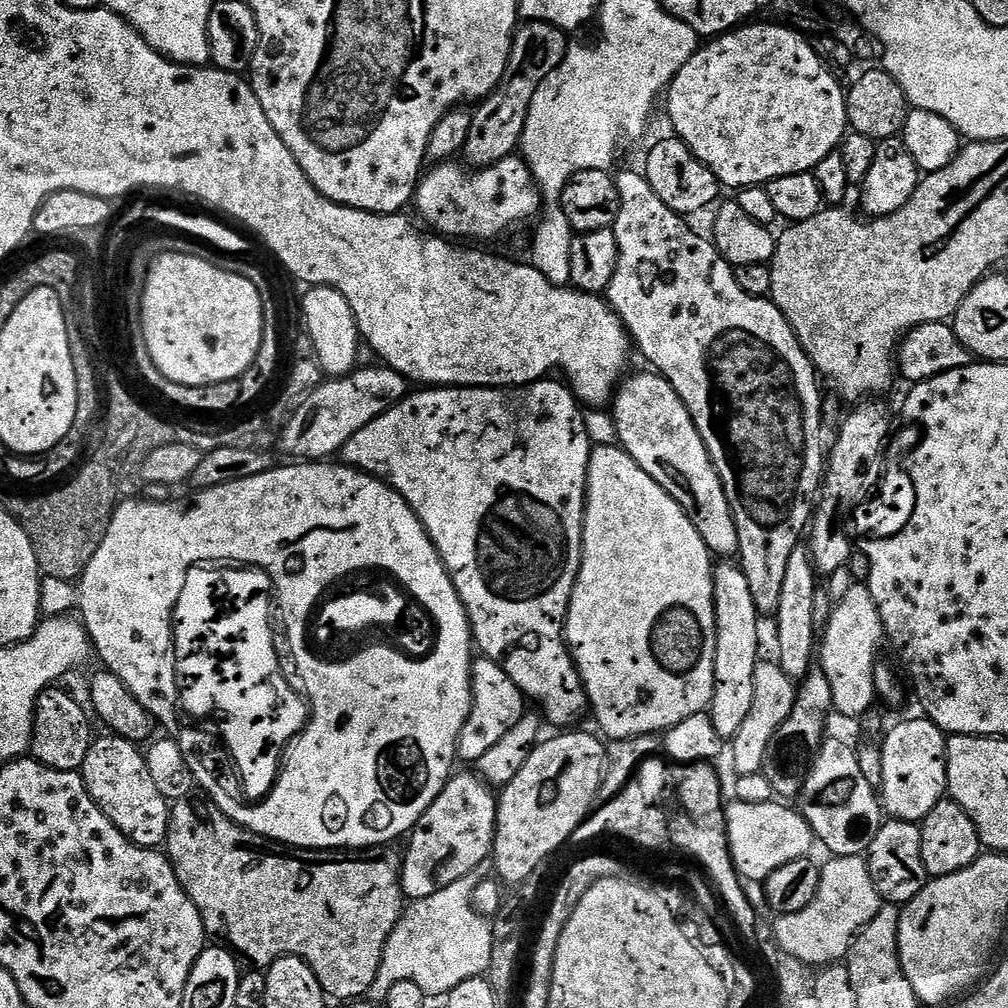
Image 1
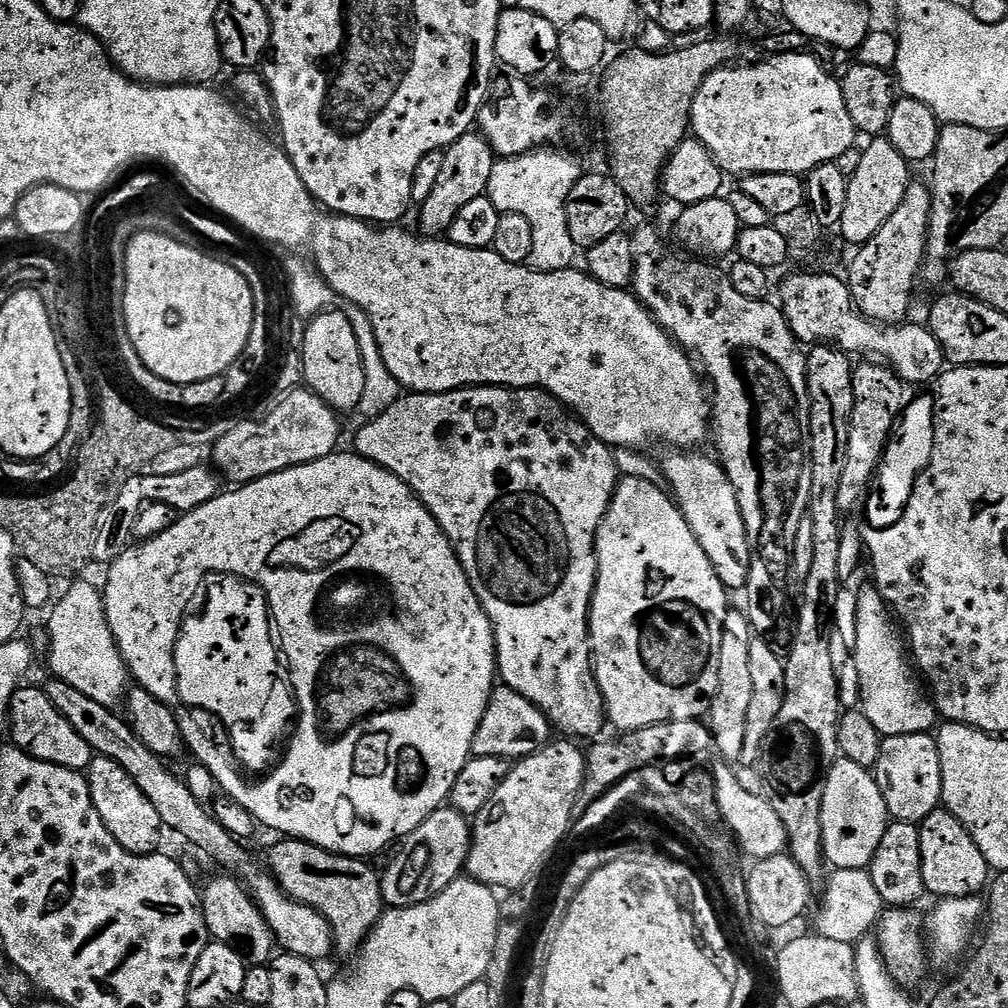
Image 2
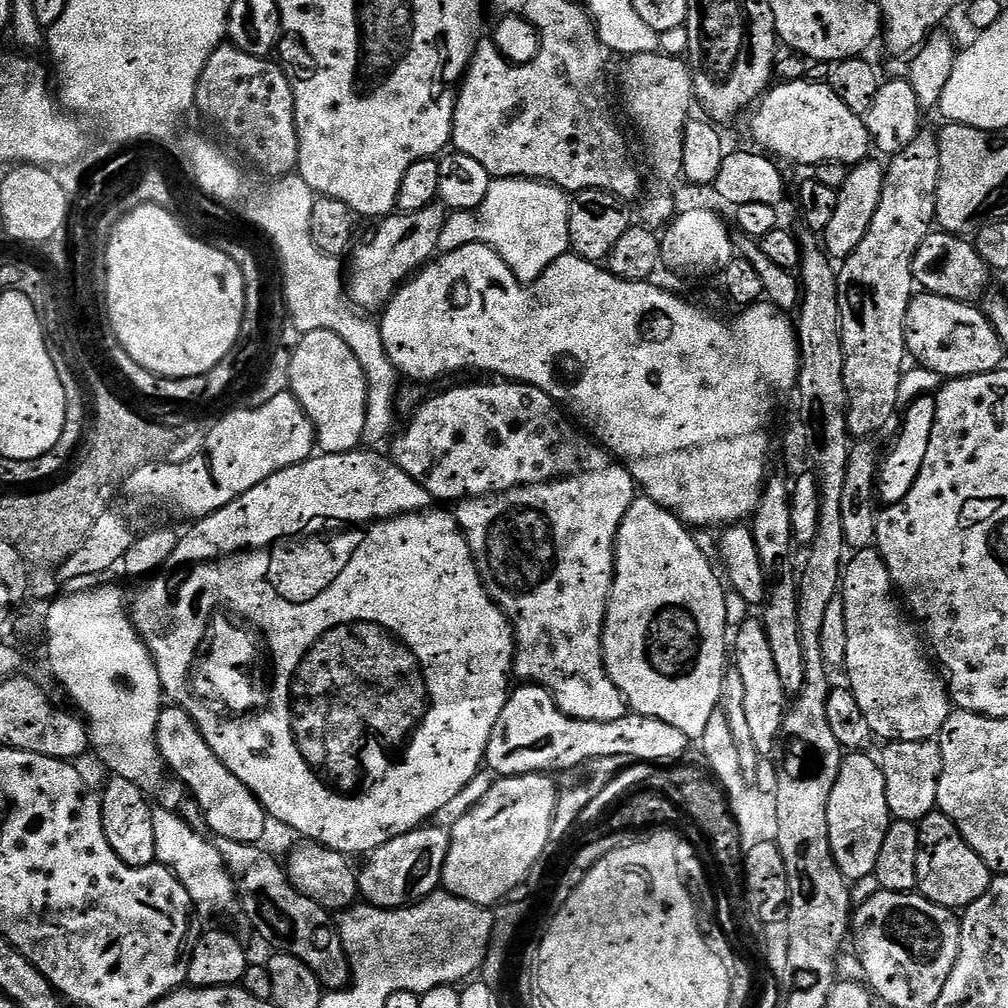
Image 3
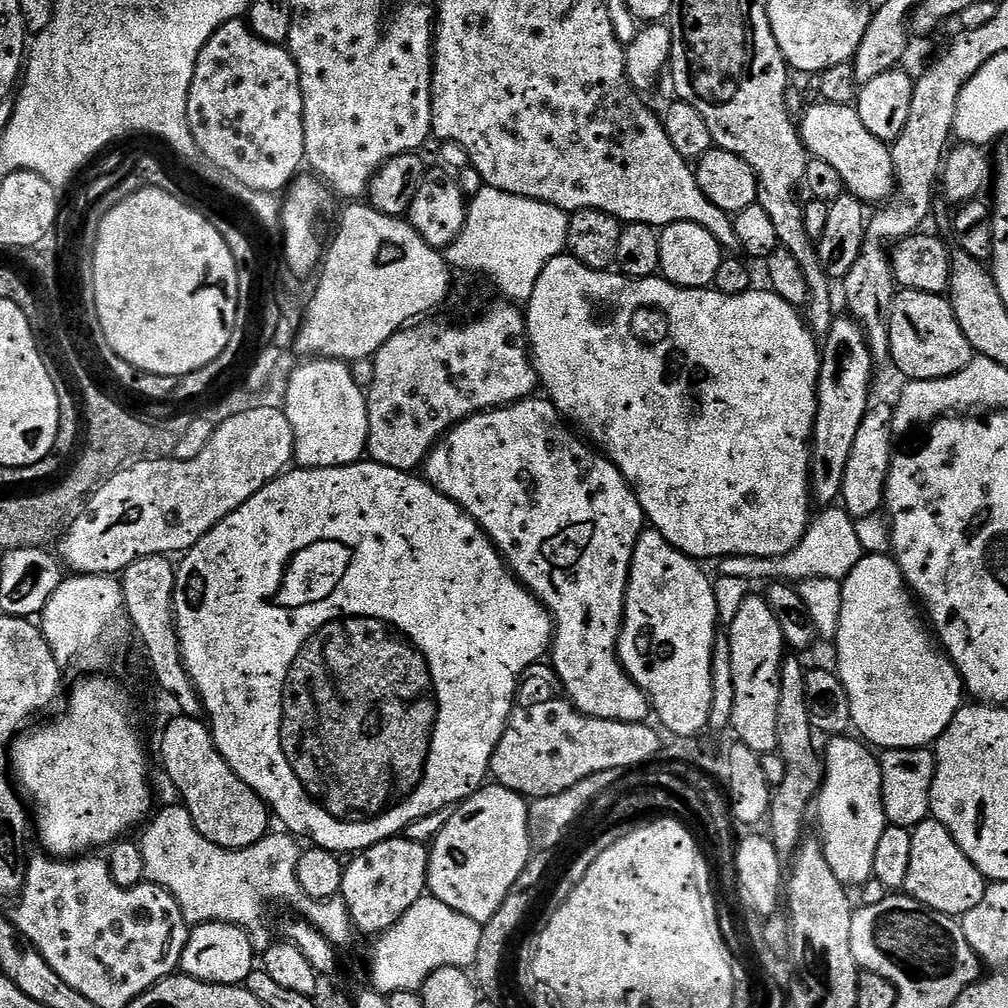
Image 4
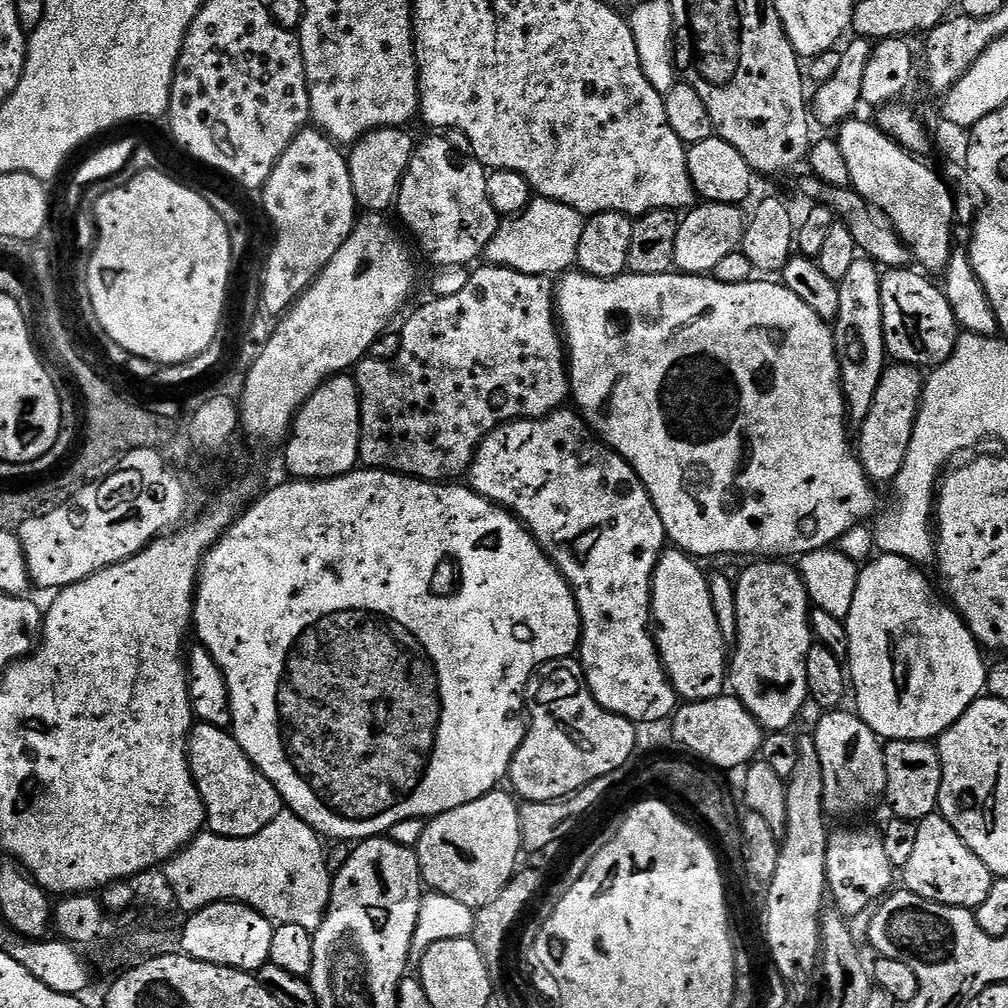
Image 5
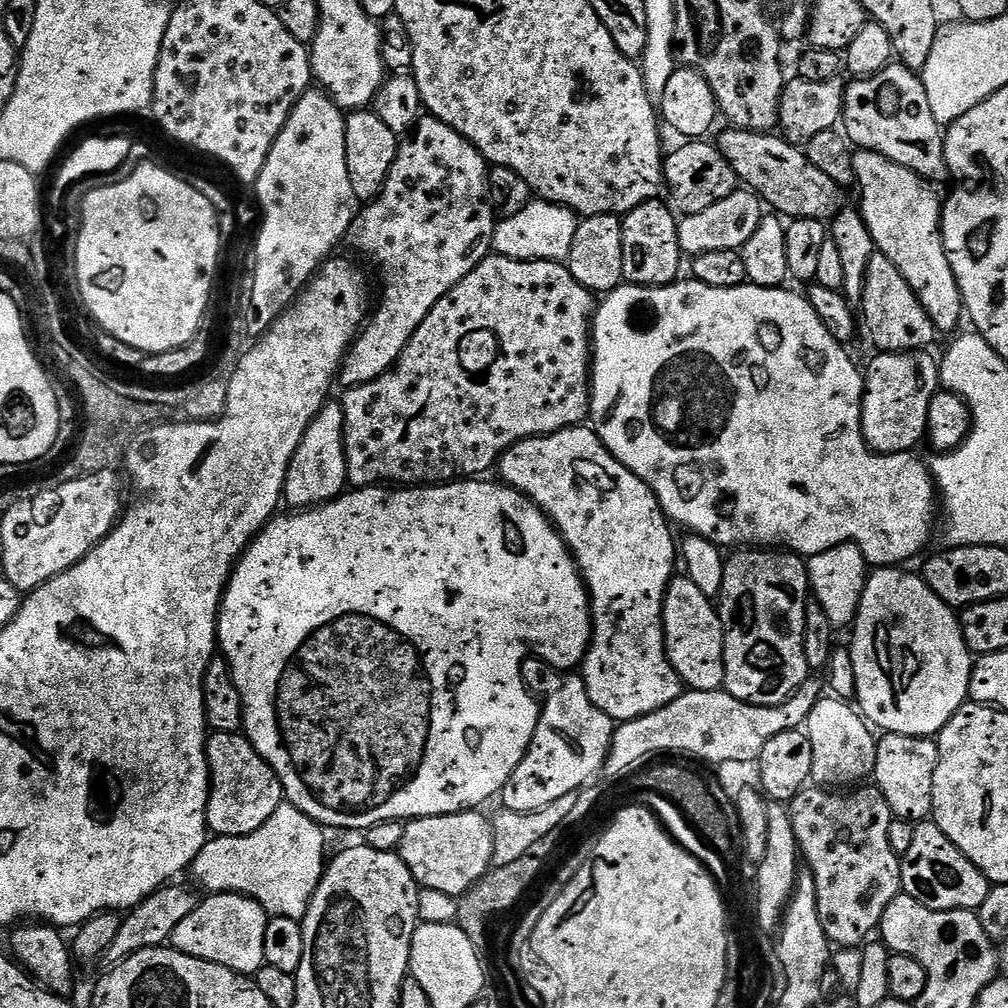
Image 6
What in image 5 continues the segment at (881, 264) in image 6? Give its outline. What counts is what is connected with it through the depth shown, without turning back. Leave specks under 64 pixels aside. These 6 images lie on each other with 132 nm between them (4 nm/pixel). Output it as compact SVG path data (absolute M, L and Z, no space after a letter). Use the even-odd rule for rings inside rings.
M911 267L894 268L881 275L884 347L893 361L928 370L950 358L956 345L958 325L944 292L937 285L935 288L927 275L912 271Z

